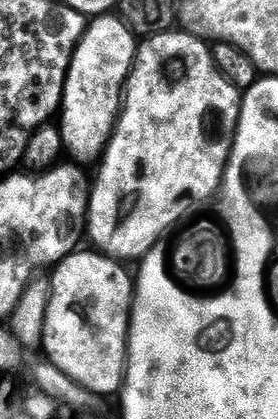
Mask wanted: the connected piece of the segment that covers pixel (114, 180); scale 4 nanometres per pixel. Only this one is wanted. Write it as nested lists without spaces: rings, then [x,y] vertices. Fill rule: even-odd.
[[[170,30],[140,41],[137,57],[133,60],[133,69],[129,72],[129,79],[125,85],[123,107],[120,116],[117,117],[117,126],[113,129],[109,147],[105,149],[103,159],[100,161],[100,164],[102,163],[101,173],[97,176],[93,197],[88,197],[87,200],[87,236],[88,239],[91,238],[97,243],[94,244],[96,251],[111,256],[118,262],[140,261],[194,209],[216,196],[217,190],[225,178],[225,168],[229,165],[233,140],[237,137],[237,123],[241,117],[241,97],[242,93],[239,89],[217,68],[210,45],[199,37],[192,36],[191,33],[184,30]]]

